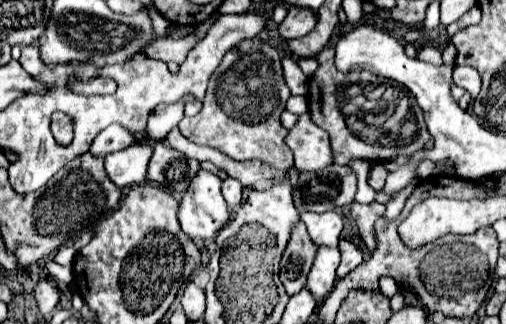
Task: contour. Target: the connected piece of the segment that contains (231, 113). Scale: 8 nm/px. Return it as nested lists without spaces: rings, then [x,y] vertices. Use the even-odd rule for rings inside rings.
[[[258,37],[244,39],[244,43],[240,43],[240,47],[232,47],[232,51],[228,51],[224,55],[220,67],[212,73],[200,113],[194,117],[184,117],[178,123],[178,127],[180,127],[182,135],[186,139],[190,139],[192,143],[214,147],[236,161],[258,159],[258,161],[270,165],[274,171],[286,173],[294,165],[292,151],[284,143],[284,137],[288,131],[280,125],[280,113],[284,111],[288,97],[290,97],[290,91],[282,77],[282,63],[280,63],[278,51],[270,43],[266,43]]]

